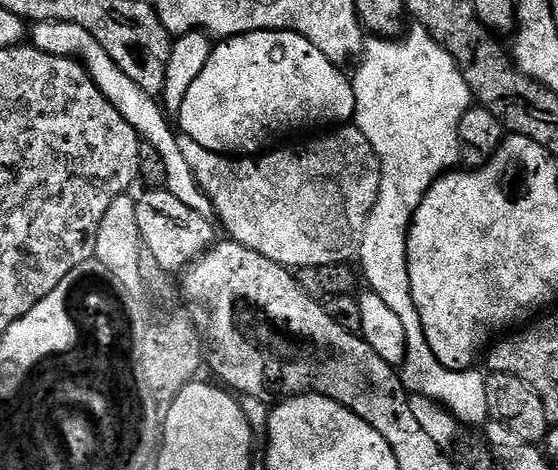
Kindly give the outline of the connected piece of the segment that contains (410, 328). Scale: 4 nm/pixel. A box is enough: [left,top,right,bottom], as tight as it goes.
[353,26,490,450]

